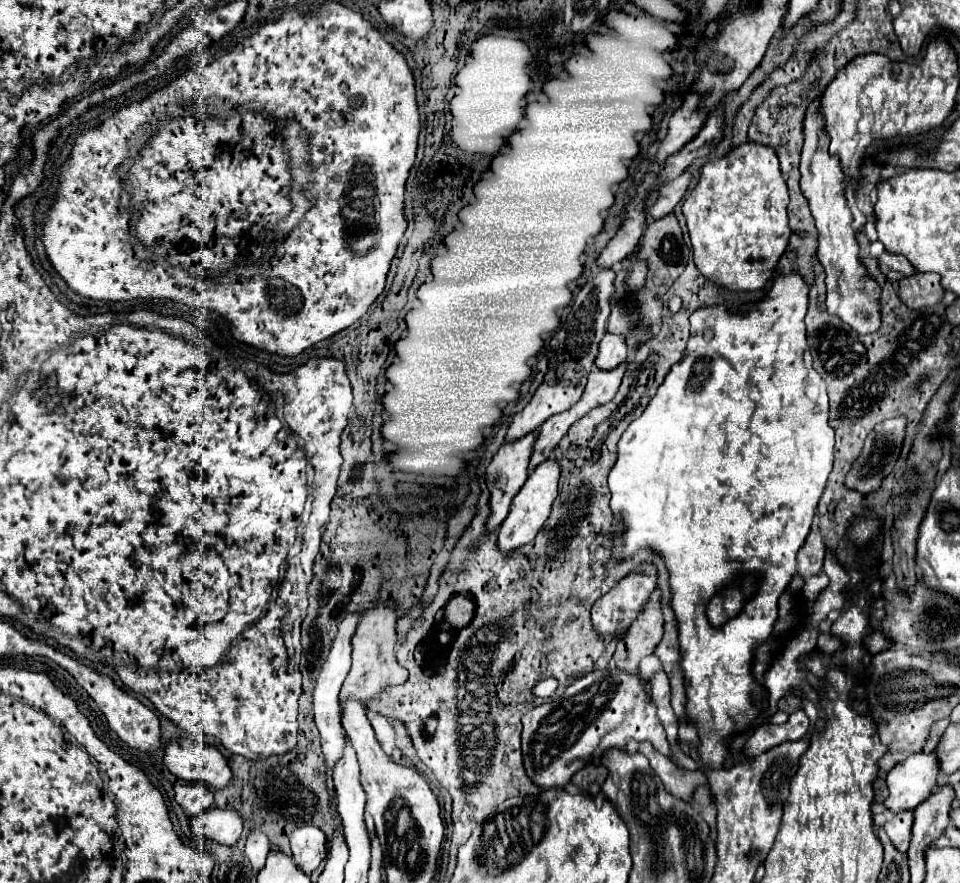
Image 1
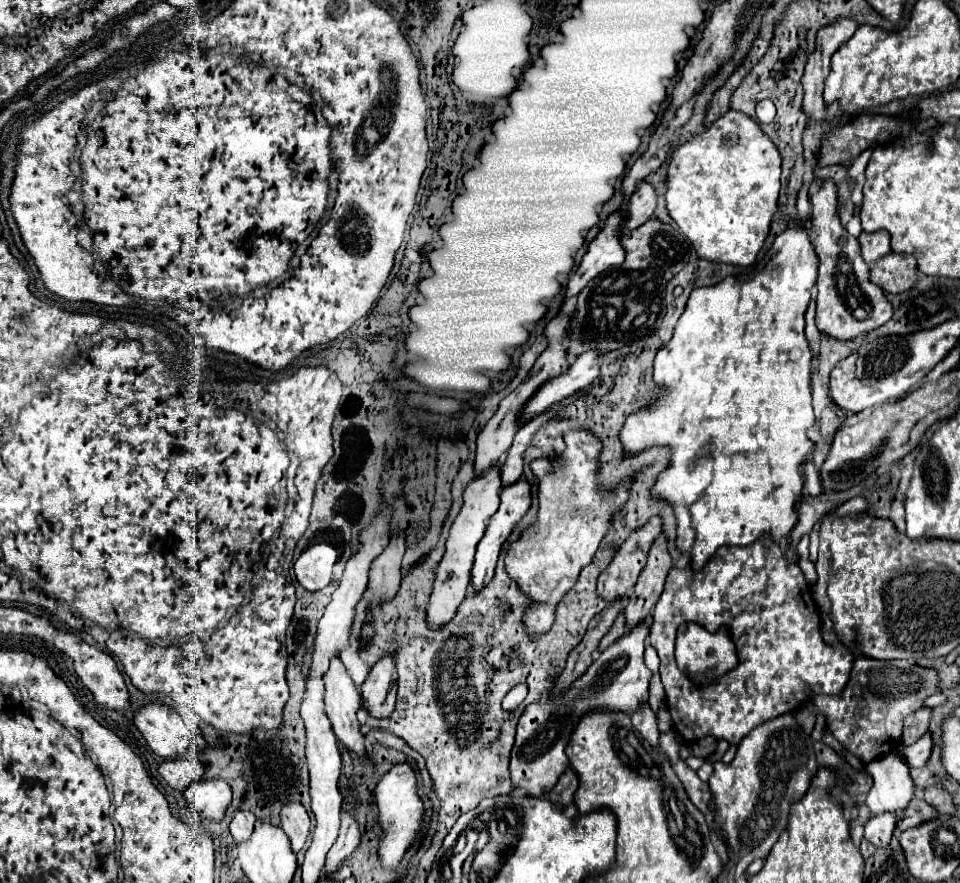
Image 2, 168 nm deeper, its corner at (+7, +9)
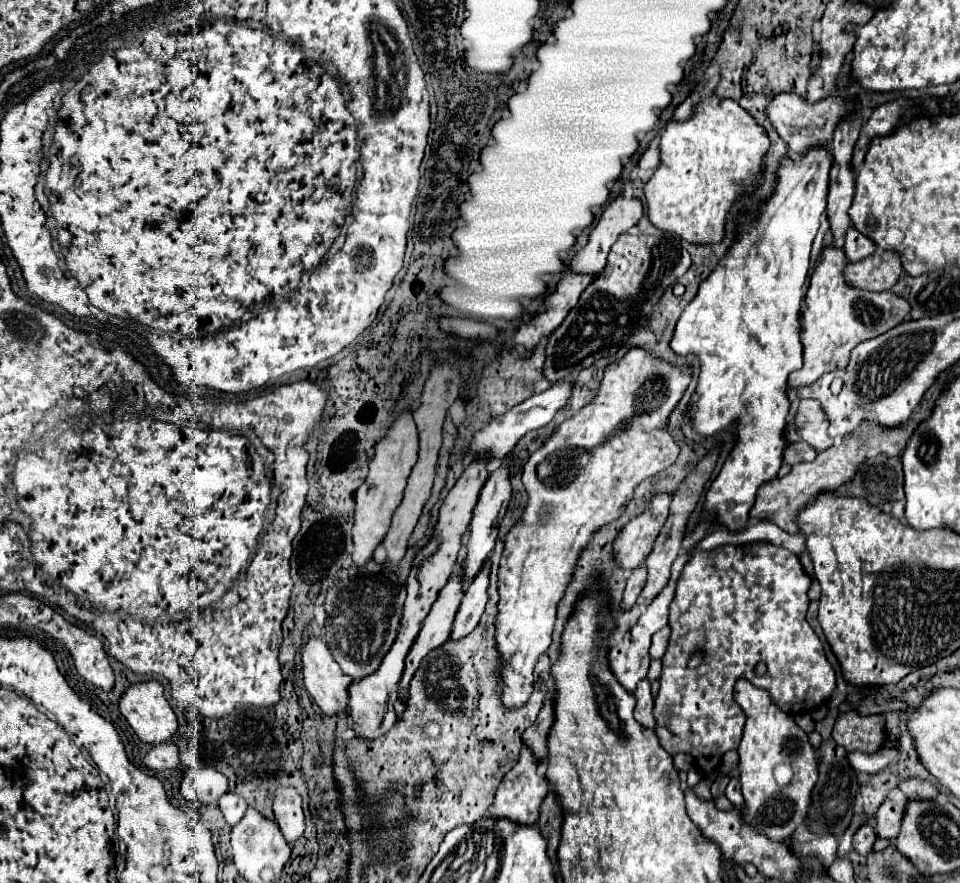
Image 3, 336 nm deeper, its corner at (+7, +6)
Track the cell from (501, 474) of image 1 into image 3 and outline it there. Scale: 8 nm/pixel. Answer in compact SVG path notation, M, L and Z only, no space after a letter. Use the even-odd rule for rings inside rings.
M458 573L452 575L450 583L442 589L442 595L438 595L438 603L434 603L434 609L424 621L424 627L420 629L408 657L406 667L400 679L400 695L398 705L406 705L408 699L408 685L414 677L414 671L420 667L420 661L436 647L448 641L450 637L450 623L454 621L454 611L458 609L458 603L462 599L462 579L458 579Z

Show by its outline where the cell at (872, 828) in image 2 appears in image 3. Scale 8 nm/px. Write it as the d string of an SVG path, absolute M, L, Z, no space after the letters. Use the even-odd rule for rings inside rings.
M860 825L858 831L852 837L852 847L856 853L860 855L868 855L872 851L872 843L874 843L876 835L874 835L874 827L872 825Z

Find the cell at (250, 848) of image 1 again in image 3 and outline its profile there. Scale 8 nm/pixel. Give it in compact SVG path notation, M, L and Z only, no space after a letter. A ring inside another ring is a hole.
M224 793L220 797L218 805L220 805L220 811L224 813L224 817L230 825L238 823L238 819L242 819L242 815L246 813L246 801L234 793Z

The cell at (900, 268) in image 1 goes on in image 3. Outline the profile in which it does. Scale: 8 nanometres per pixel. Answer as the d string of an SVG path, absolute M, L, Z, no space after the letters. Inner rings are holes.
M850 227L846 231L846 243L844 243L844 253L848 257L848 261L856 263L856 261L862 261L864 257L872 255L876 251L874 243L870 243L862 233L858 233L854 227Z

